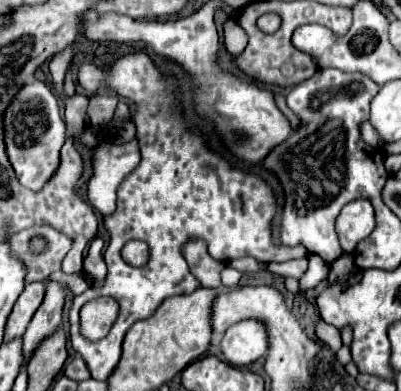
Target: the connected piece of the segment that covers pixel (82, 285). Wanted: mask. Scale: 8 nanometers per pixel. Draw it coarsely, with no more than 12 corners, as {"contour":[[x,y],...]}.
{"contour":[[55,272],[49,278],[63,280],[73,294],[81,294],[91,286],[91,278],[83,272]]}

